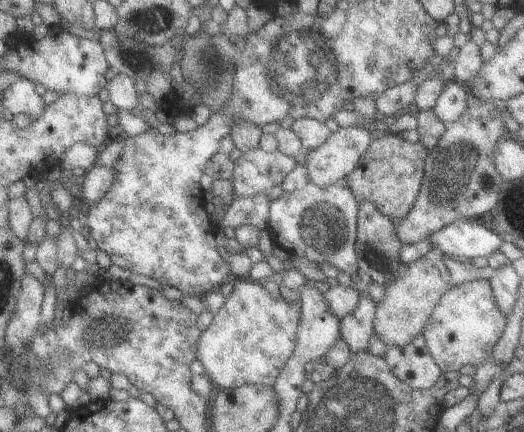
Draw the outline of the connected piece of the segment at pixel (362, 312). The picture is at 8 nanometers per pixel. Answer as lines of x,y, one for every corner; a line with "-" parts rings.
363,289
359,293
359,301
354,310
339,320
339,336
351,353
368,349
368,338
373,334
374,311
375,303

